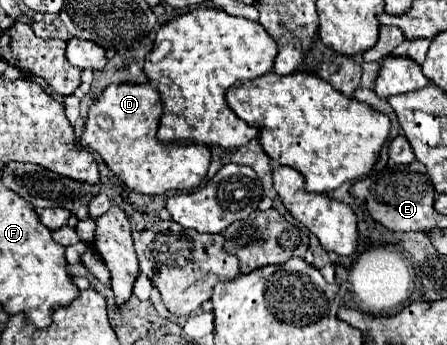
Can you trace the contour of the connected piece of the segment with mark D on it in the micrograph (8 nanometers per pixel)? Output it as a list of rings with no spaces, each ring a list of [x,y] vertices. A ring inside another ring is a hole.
[[[111,84],[91,104],[79,142],[83,148],[95,150],[129,190],[153,196],[165,192],[193,192],[207,176],[211,162],[209,148],[205,144],[161,144],[155,138],[161,114],[161,96],[151,84]]]

